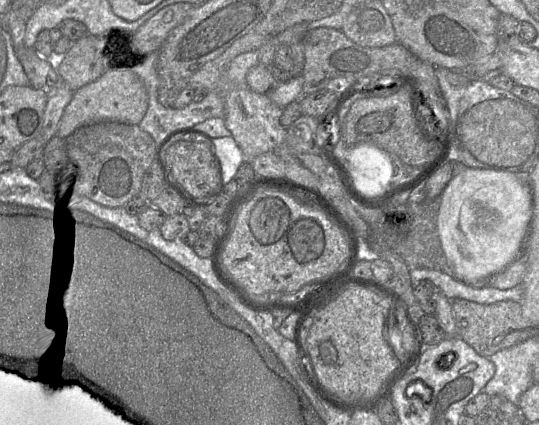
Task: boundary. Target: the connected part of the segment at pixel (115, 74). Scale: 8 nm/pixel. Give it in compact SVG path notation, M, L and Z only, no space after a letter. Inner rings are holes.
M110 65L95 81L74 91L60 120L57 136L66 139L77 129L99 123L120 122L139 125L148 108L148 94L142 80L131 70L131 65Z

